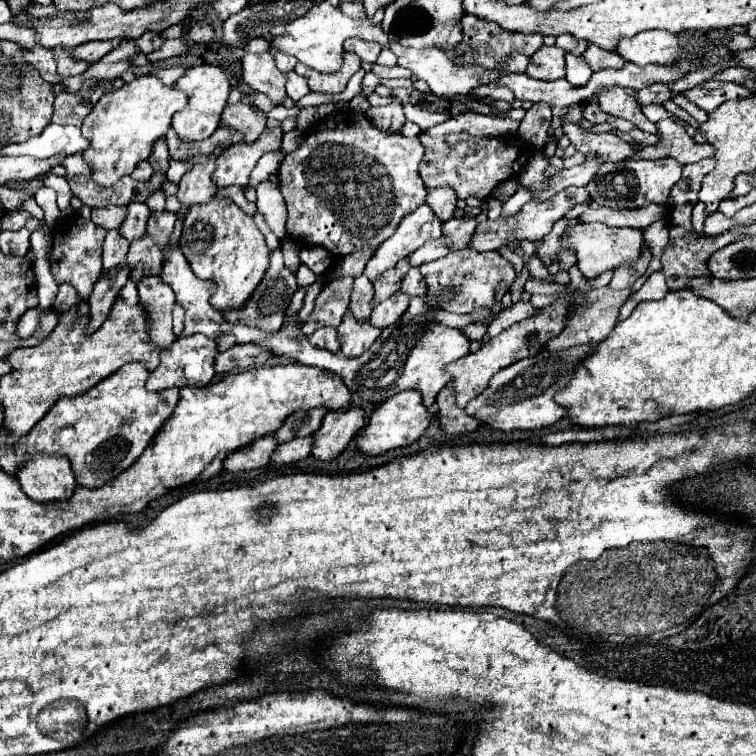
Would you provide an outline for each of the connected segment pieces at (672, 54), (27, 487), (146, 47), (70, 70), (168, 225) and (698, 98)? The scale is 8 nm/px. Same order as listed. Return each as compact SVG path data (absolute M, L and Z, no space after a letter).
M649 30L649 32L639 32L633 38L619 40L615 50L627 62L633 62L637 66L673 64L681 56L703 52L705 42L665 30Z
M33 456L19 472L21 490L37 502L69 500L77 486L71 464L65 456Z
M145 32L141 38L135 40L135 44L137 44L137 48L139 48L143 54L149 54L149 52L159 50L161 44L163 44L163 40L159 38L157 32Z
M55 48L55 50L53 50L53 56L55 56L55 62L57 62L57 74L63 76L63 78L65 78L65 76L83 74L83 72L89 68L89 64L73 60L73 58L69 56L69 50L65 50L65 48Z
M153 212L147 224L147 234L153 236L153 240L157 240L157 244L161 248L165 248L165 244L169 242L169 236L173 232L177 216L171 212Z
M717 80L703 82L703 84L695 86L693 90L685 92L685 96L705 112L713 112L725 100L737 100L737 98L751 96L751 94L753 92L743 86L737 86L733 82L717 82Z

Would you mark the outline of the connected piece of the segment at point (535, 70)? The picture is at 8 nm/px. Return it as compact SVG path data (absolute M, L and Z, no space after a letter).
M541 46L525 70L535 80L557 80L565 78L565 50L557 46Z

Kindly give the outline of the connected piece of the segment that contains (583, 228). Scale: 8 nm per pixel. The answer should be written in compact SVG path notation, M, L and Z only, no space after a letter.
M575 224L567 234L563 236L563 244L573 248L575 256L579 258L577 266L587 278L597 278L599 274L607 270L615 270L621 264L627 264L631 260L637 260L641 250L645 248L645 238L641 230L635 228L611 228L607 224Z

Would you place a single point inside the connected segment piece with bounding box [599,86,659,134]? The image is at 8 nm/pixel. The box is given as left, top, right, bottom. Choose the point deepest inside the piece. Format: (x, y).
(615, 101)

